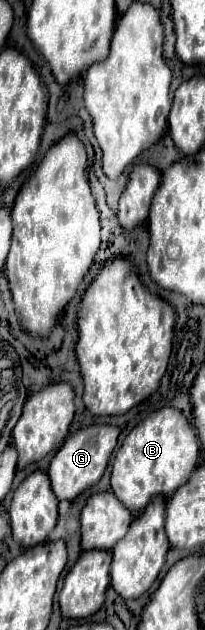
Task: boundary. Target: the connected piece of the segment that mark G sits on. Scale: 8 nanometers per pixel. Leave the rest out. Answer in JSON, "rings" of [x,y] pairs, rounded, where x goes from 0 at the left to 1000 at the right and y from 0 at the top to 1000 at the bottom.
{"rings":[[[493,673],[493,676],[444,676],[415,683],[385,683],[307,702],[307,708],[259,724],[249,740],[239,740],[239,762],[249,762],[249,775],[278,787],[278,794],[337,794],[346,797],[395,781],[415,781],[424,775],[444,775],[454,768],[483,765],[483,759],[502,756],[502,749],[532,737],[541,717],[571,708],[580,689],[590,689],[590,683],[571,676]]]}

